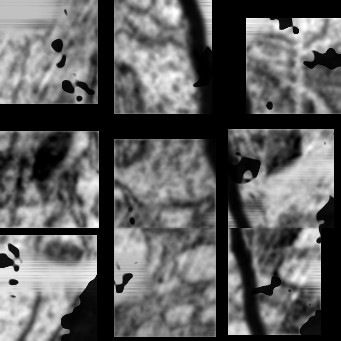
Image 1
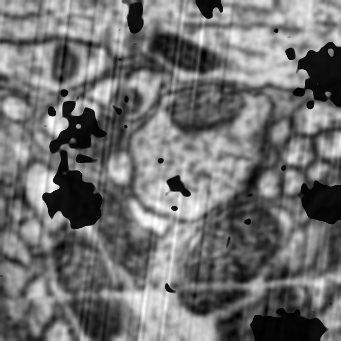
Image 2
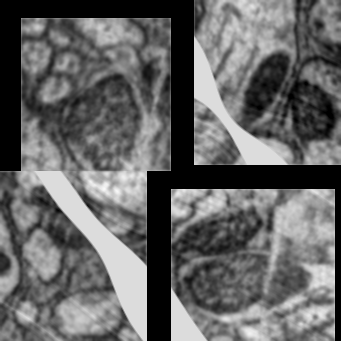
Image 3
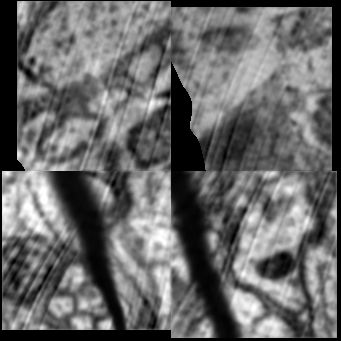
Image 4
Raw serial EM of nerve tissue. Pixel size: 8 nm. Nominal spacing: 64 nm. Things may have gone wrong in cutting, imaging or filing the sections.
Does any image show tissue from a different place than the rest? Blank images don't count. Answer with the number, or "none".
none

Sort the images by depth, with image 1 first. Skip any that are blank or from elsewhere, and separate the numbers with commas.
1, 2, 3, 4

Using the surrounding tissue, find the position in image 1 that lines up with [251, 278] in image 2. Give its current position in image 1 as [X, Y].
[291, 98]

